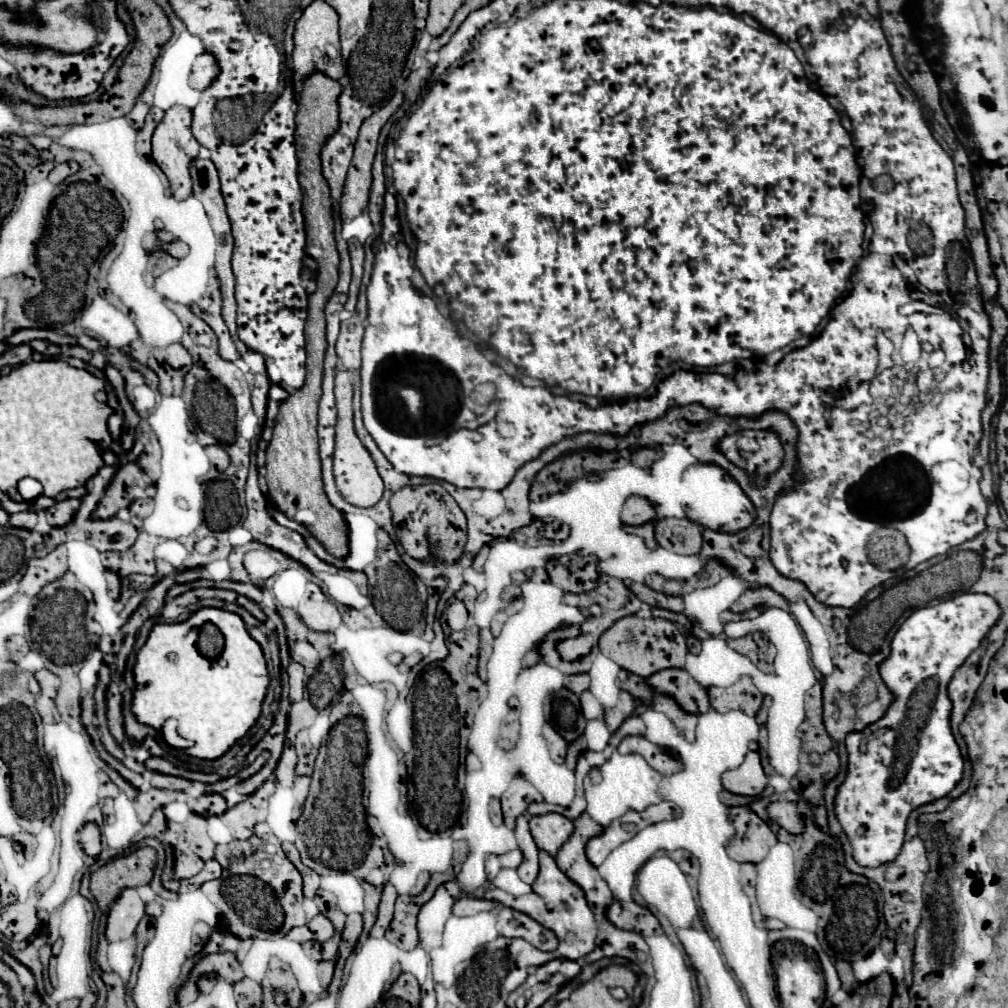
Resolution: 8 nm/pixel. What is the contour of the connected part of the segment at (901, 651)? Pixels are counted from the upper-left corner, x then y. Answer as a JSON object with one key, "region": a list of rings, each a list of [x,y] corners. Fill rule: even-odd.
{"region":[[[965,591],[935,605],[916,609],[895,632],[891,640],[891,654],[879,664],[879,674],[895,696],[893,704],[887,708],[881,720],[847,736],[845,744],[849,752],[849,772],[835,798],[837,818],[851,840],[853,856],[861,866],[873,868],[893,862],[903,846],[909,814],[923,804],[945,798],[961,782],[963,758],[949,724],[953,704],[949,700],[947,686],[953,672],[981,644],[999,616],[1001,608],[991,596]]]}

